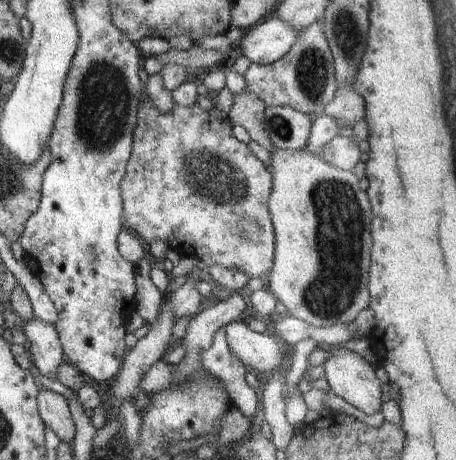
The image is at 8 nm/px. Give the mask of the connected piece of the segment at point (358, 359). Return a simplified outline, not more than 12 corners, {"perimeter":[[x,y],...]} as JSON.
{"perimeter":[[328,347],[330,390],[366,414],[386,397],[375,366],[346,347]]}

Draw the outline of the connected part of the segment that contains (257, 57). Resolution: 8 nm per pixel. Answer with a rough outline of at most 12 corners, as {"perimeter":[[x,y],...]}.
{"perimeter":[[272,14],[243,33],[236,53],[269,65],[299,32]]}

